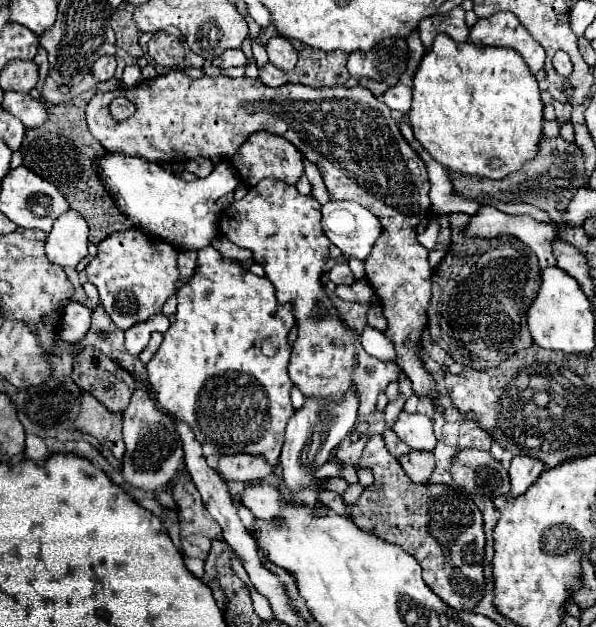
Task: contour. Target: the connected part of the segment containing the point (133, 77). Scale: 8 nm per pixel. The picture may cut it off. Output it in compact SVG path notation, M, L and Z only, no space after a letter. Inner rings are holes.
M138 65L126 66L121 78L125 88L132 88L142 80L141 68Z

